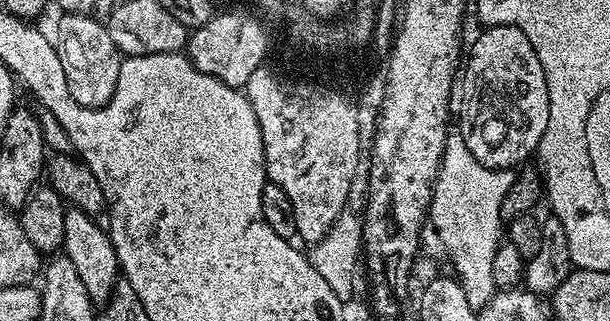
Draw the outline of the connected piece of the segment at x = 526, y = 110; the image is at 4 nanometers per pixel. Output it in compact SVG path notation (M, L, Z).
M486 27L483 35L475 41L470 47L470 56L465 56L464 70L460 75L460 91L462 87L462 115L466 118L466 127L464 134L466 144L472 153L472 157L483 161L498 161L494 159L526 159L535 154L538 149L538 143L544 137L544 129L548 125L548 85L546 84L546 74L540 65L540 57L536 57L536 49L532 49L532 41L524 37L524 33L515 27Z

